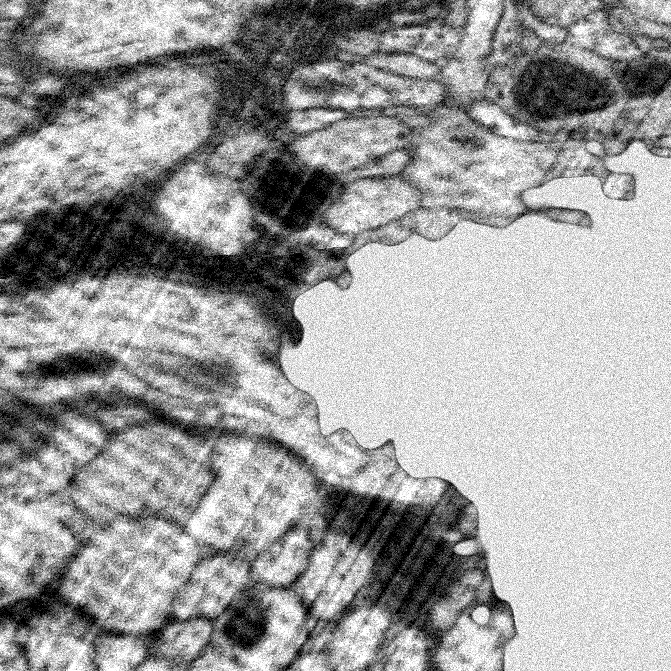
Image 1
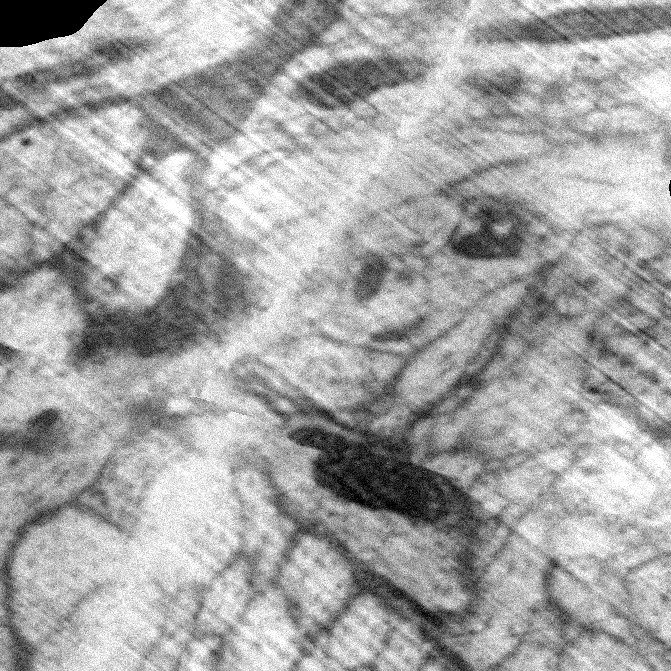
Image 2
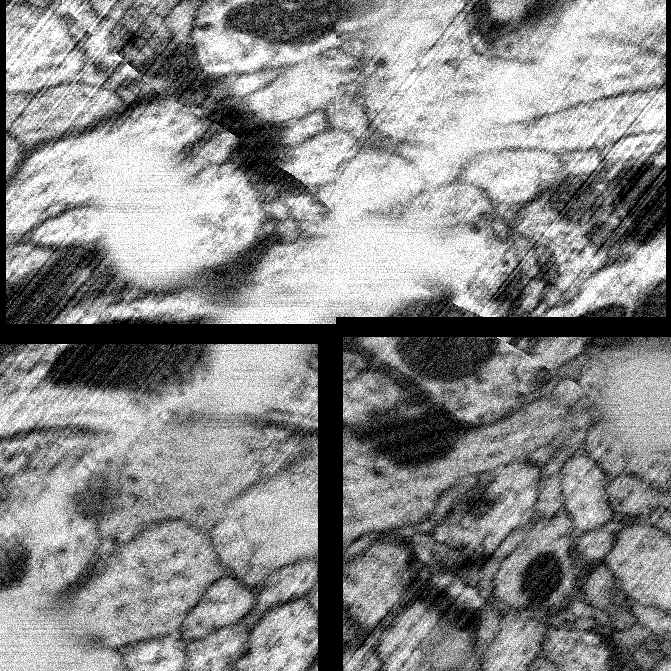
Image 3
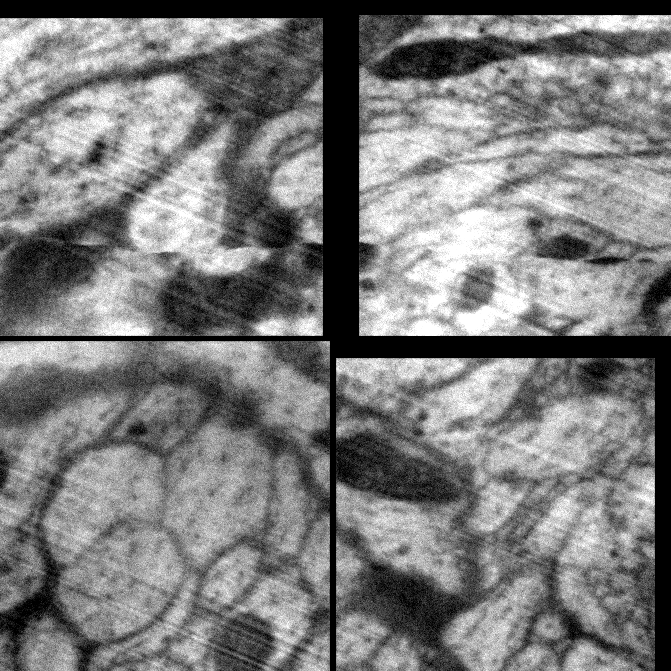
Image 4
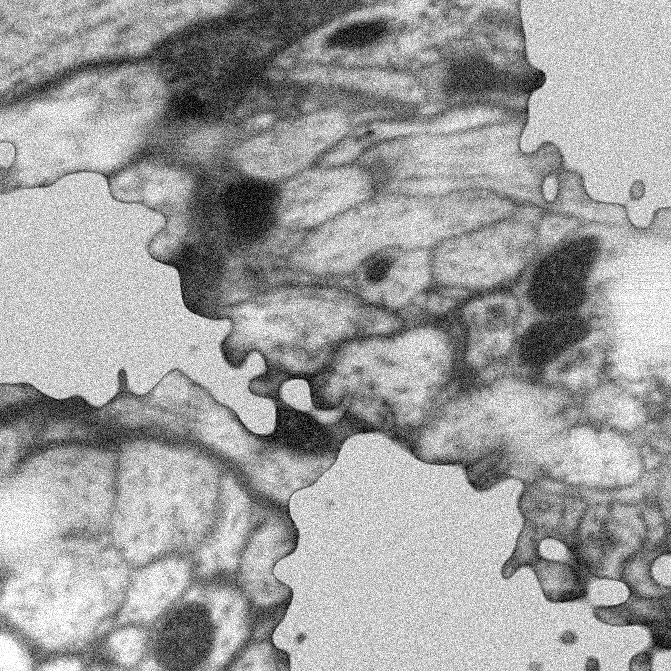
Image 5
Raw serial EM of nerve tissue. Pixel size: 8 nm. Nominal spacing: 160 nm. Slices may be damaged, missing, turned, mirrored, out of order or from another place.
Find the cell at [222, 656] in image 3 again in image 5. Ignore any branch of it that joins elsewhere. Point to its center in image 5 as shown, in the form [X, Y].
[126, 648]

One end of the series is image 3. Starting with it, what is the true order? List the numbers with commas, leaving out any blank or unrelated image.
3, 1, 5, 4, 2

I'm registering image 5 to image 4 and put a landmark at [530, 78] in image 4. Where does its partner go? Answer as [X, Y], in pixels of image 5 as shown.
[479, 49]

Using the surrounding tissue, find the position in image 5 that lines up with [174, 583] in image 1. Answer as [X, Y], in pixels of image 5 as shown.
[103, 610]

